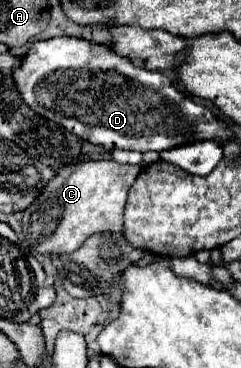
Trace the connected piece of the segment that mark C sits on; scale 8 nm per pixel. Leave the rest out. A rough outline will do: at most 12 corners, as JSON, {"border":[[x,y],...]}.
{"border":[[65,165],[23,211],[39,253],[123,231],[139,165]]}

